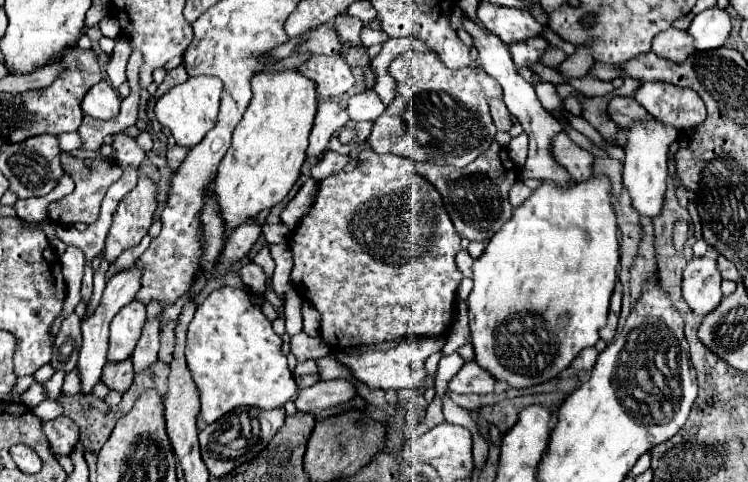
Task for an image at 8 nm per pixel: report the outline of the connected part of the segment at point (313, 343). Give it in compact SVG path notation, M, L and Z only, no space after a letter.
M298 333L298 335L292 335L290 351L298 361L306 361L306 359L320 359L328 355L330 347L326 345L324 349L322 337L308 337L306 333Z

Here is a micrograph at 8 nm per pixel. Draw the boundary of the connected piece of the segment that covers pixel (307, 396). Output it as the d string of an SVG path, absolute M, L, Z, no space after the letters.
M332 379L332 381L318 381L316 385L302 389L296 399L296 409L300 411L322 411L334 405L348 403L356 397L356 387L352 381L346 379Z

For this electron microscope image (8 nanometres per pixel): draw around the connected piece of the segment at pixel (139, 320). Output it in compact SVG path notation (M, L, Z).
M132 301L124 305L114 319L110 321L110 337L108 337L108 361L124 361L130 359L142 327L146 323L146 307L140 301Z

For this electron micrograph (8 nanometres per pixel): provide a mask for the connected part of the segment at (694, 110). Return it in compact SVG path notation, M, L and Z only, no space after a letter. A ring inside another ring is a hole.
M644 81L634 97L652 117L666 121L666 125L674 125L678 131L692 129L706 119L702 99L690 89L660 81Z

